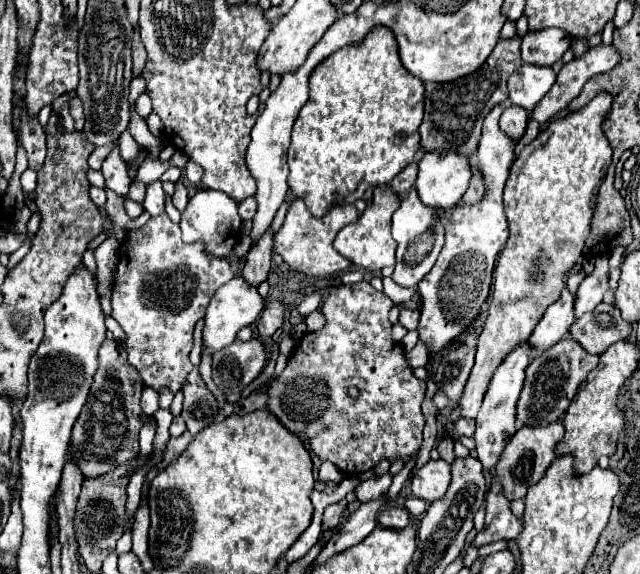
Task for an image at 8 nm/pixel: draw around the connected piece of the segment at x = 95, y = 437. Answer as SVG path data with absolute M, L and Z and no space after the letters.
M104 340L98 350L98 370L94 374L88 400L72 428L68 446L68 458L78 464L86 480L100 478L138 456L138 432L142 428L142 390L144 384L136 368L128 364L126 348L116 340Z

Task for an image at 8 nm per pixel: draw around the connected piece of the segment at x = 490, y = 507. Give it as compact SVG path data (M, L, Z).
M492 484L486 494L486 518L484 528L472 542L474 548L496 542L496 540L514 540L520 534L520 520L510 512L510 502L504 500L500 484Z

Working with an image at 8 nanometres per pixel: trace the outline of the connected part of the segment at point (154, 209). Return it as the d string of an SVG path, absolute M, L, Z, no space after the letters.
M156 180L156 182L150 182L146 186L146 198L144 198L144 208L156 216L158 212L164 210L164 190L162 190L162 182Z

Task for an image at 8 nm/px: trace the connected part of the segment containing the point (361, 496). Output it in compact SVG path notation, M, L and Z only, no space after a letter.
M386 472L384 476L372 476L370 480L360 482L360 486L356 488L356 498L360 502L376 500L390 488L390 484L392 484L392 474L390 472Z

